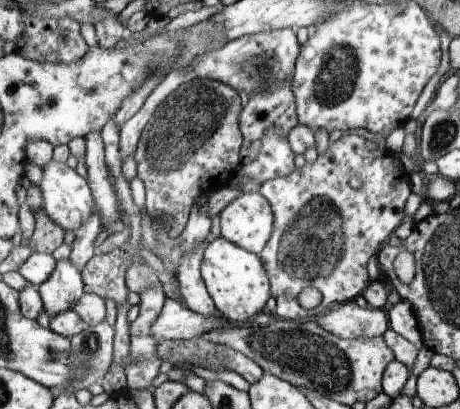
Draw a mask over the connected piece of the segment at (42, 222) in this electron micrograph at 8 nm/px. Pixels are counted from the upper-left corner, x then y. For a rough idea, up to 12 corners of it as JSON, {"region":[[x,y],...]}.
{"region":[[44,209],[33,214],[32,253],[52,255],[64,229]]}

